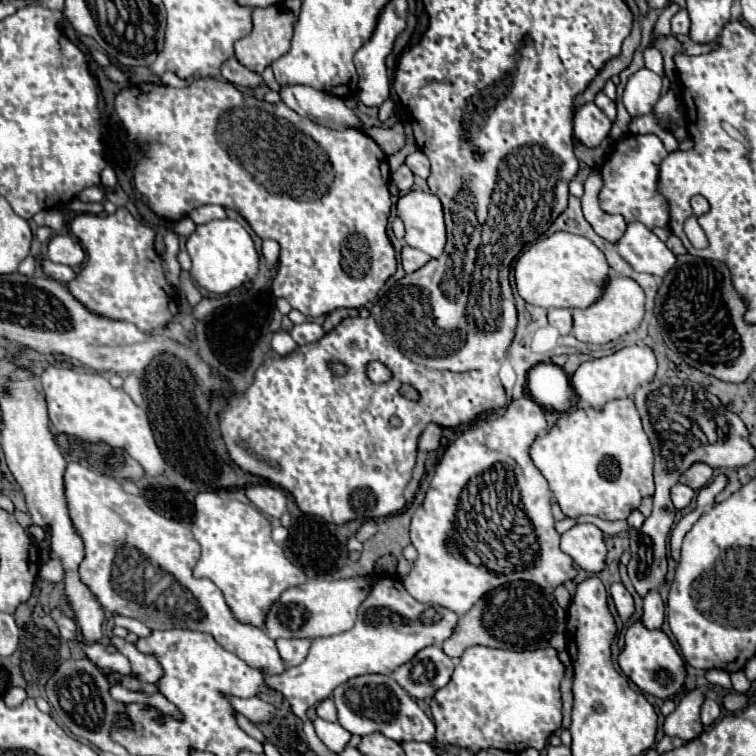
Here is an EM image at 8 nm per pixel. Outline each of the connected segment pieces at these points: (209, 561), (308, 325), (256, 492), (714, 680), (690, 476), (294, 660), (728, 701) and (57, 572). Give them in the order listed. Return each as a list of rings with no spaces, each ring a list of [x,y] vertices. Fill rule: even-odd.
[[[215,492],[197,494],[193,534],[195,534],[195,540],[201,544],[201,558],[193,568],[193,576],[209,578],[223,592],[223,598],[229,610],[235,614],[235,618],[239,618],[239,622],[247,622],[251,626],[259,626],[261,630],[265,630],[263,622],[267,618],[267,610],[271,610],[271,606],[279,600],[279,594],[283,594],[283,590],[289,590],[291,586],[305,582],[305,574],[297,566],[293,566],[285,558],[283,548],[273,542],[269,520],[251,504],[219,498]]]
[[[305,322],[305,324],[293,326],[291,336],[293,336],[293,340],[297,344],[309,344],[309,342],[315,342],[315,340],[323,338],[325,336],[325,330],[317,322]]]
[[[249,486],[245,490],[249,502],[259,508],[261,512],[279,518],[285,512],[285,492],[275,486]]]
[[[711,669],[706,672],[705,676],[707,680],[713,685],[721,686],[725,689],[732,687],[729,673],[725,672],[725,670]]]
[[[695,462],[689,470],[685,470],[681,474],[681,482],[689,484],[693,490],[699,490],[699,488],[707,486],[711,478],[713,478],[713,468],[703,464],[703,462]]]
[[[277,640],[277,650],[285,666],[299,666],[299,662],[307,658],[309,644],[309,640]]]
[[[732,692],[723,698],[723,706],[725,706],[725,710],[729,710],[729,712],[739,712],[739,710],[745,708],[747,704],[749,704],[749,697],[746,694]]]
[[[51,558],[47,564],[41,566],[39,576],[41,576],[41,580],[61,582],[63,580],[63,562],[59,562],[59,558]]]

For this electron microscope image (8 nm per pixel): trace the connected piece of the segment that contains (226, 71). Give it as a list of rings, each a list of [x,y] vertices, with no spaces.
[[[237,58],[227,60],[223,64],[223,68],[221,68],[221,74],[223,74],[225,80],[229,80],[237,88],[259,88],[259,86],[265,86],[265,80],[257,72],[247,70]]]

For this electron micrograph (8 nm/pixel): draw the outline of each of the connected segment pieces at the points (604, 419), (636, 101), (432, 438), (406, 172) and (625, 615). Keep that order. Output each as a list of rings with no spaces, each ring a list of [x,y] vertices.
[[[617,398],[615,402],[607,402],[607,406],[603,406],[603,410],[591,410],[591,408],[589,408],[589,410],[583,410],[583,408],[575,408],[575,410],[569,412],[569,414],[561,414],[561,418],[555,422],[555,426],[553,426],[547,434],[539,436],[539,438],[533,442],[533,446],[531,446],[531,458],[533,458],[535,466],[541,470],[541,474],[547,478],[549,488],[551,488],[553,496],[557,498],[557,502],[559,502],[563,514],[567,514],[567,516],[571,516],[571,518],[577,518],[579,514],[595,514],[595,516],[599,516],[601,520],[607,520],[607,522],[625,520],[625,518],[637,508],[639,500],[641,500],[643,496],[647,496],[647,494],[653,494],[653,490],[655,490],[655,486],[653,486],[653,458],[655,458],[655,456],[653,456],[653,450],[651,450],[651,442],[649,442],[649,438],[647,438],[647,434],[645,434],[645,430],[643,430],[639,412],[637,412],[637,408],[635,408],[635,402],[633,402],[631,398]]]
[[[641,68],[633,76],[629,76],[623,92],[623,104],[631,118],[653,112],[653,106],[661,96],[661,86],[661,76],[647,68]]]
[[[427,426],[427,430],[421,434],[421,442],[419,442],[419,450],[421,452],[433,452],[439,448],[439,436],[441,430],[437,426]]]
[[[403,164],[397,172],[393,172],[391,176],[399,188],[399,194],[407,194],[413,188],[413,172]]]
[[[619,582],[619,584],[613,584],[609,592],[611,592],[611,596],[613,596],[613,602],[615,602],[615,606],[617,606],[617,612],[619,612],[621,620],[627,622],[627,620],[633,616],[633,612],[635,612],[633,596],[627,592],[627,588],[625,588],[621,582]]]

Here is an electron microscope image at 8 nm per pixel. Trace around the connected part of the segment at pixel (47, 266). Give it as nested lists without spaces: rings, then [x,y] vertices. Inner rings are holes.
[[[39,254],[39,260],[41,260],[43,270],[45,270],[45,274],[47,274],[49,278],[53,278],[53,280],[57,280],[57,282],[61,282],[61,284],[67,284],[67,282],[71,282],[71,278],[75,278],[73,268],[69,268],[69,266],[65,266],[65,264],[53,264],[53,262],[49,262],[47,258],[43,258],[43,254]]]

